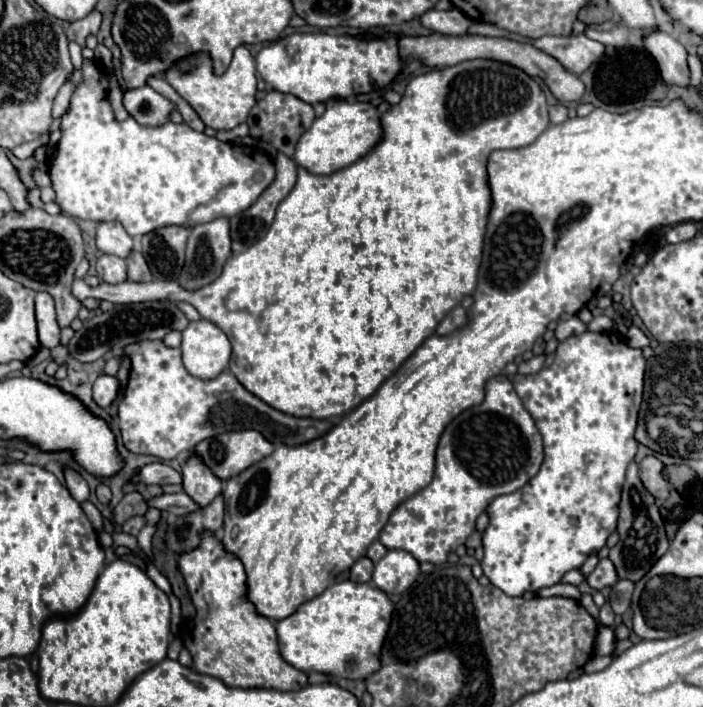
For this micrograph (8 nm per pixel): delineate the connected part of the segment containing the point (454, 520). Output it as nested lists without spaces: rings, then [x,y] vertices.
[[[496,375],[486,383],[486,397],[480,405],[460,413],[442,433],[436,451],[436,473],[428,487],[414,493],[410,499],[400,503],[380,533],[380,541],[388,549],[404,549],[412,553],[420,563],[430,561],[434,565],[446,563],[450,551],[464,545],[468,535],[474,531],[476,517],[486,511],[488,503],[498,495],[512,493],[528,483],[542,465],[542,437],[536,429],[534,419],[524,409],[512,383],[504,375]]]

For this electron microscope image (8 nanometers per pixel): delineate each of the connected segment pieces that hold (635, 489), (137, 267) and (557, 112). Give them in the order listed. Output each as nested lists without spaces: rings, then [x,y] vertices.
[[[630,463],[626,471],[626,483],[624,483],[622,501],[620,501],[618,535],[620,535],[620,543],[616,543],[614,549],[610,549],[610,561],[616,567],[618,579],[628,579],[632,583],[640,581],[652,569],[652,565],[668,551],[668,545],[670,545],[664,531],[664,521],[654,503],[654,497],[646,491],[646,487],[638,479],[636,463]]]
[[[132,249],[126,257],[128,263],[128,279],[130,281],[152,281],[152,273],[148,271],[148,265],[140,253],[140,249]]]
[[[558,103],[558,105],[552,105],[552,107],[550,107],[550,121],[552,121],[554,125],[564,123],[566,119],[568,119],[568,109],[566,109],[562,103]]]

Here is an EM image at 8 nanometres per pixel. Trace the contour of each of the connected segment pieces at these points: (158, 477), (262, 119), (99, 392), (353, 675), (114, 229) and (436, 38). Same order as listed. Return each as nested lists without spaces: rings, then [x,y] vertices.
[[[156,461],[156,463],[150,463],[150,465],[142,467],[142,469],[134,475],[132,483],[136,483],[136,485],[138,485],[138,483],[144,483],[144,485],[152,485],[152,483],[156,483],[156,485],[182,483],[182,475],[180,475],[176,469],[172,469],[170,465]]]
[[[268,91],[250,111],[246,123],[250,127],[250,135],[258,141],[270,143],[272,147],[276,147],[280,153],[292,157],[294,147],[296,147],[296,139],[308,131],[308,127],[314,121],[314,109],[310,103],[304,103],[302,99],[294,97],[294,95],[286,95],[280,91]]]
[[[100,375],[94,381],[94,401],[100,407],[108,407],[116,399],[118,387],[120,387],[120,383],[114,375]]]
[[[338,581],[308,601],[304,601],[290,617],[276,621],[278,647],[280,655],[286,663],[300,671],[320,671],[332,673],[346,679],[366,679],[380,663],[376,663],[376,655],[380,653],[380,643],[384,643],[384,635],[388,631],[388,623],[392,619],[392,603],[384,591],[370,583],[356,581]]]
[[[98,223],[96,227],[96,247],[102,253],[126,257],[134,247],[132,237],[124,231],[120,223]]]
[[[432,33],[424,37],[410,37],[410,35],[400,35],[398,37],[398,49],[402,59],[420,59],[428,67],[446,67],[446,65],[456,65],[468,59],[500,59],[504,63],[512,63],[514,67],[520,67],[532,77],[540,77],[546,81],[550,91],[558,101],[580,101],[584,95],[584,85],[576,75],[566,71],[554,57],[546,55],[544,51],[536,49],[532,43],[520,43],[512,41],[508,37],[484,37],[484,35],[442,35],[442,33]]]

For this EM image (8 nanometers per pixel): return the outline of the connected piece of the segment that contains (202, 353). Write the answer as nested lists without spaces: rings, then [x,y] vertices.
[[[194,321],[182,333],[182,359],[190,375],[214,379],[228,369],[232,345],[228,337],[210,321]]]

